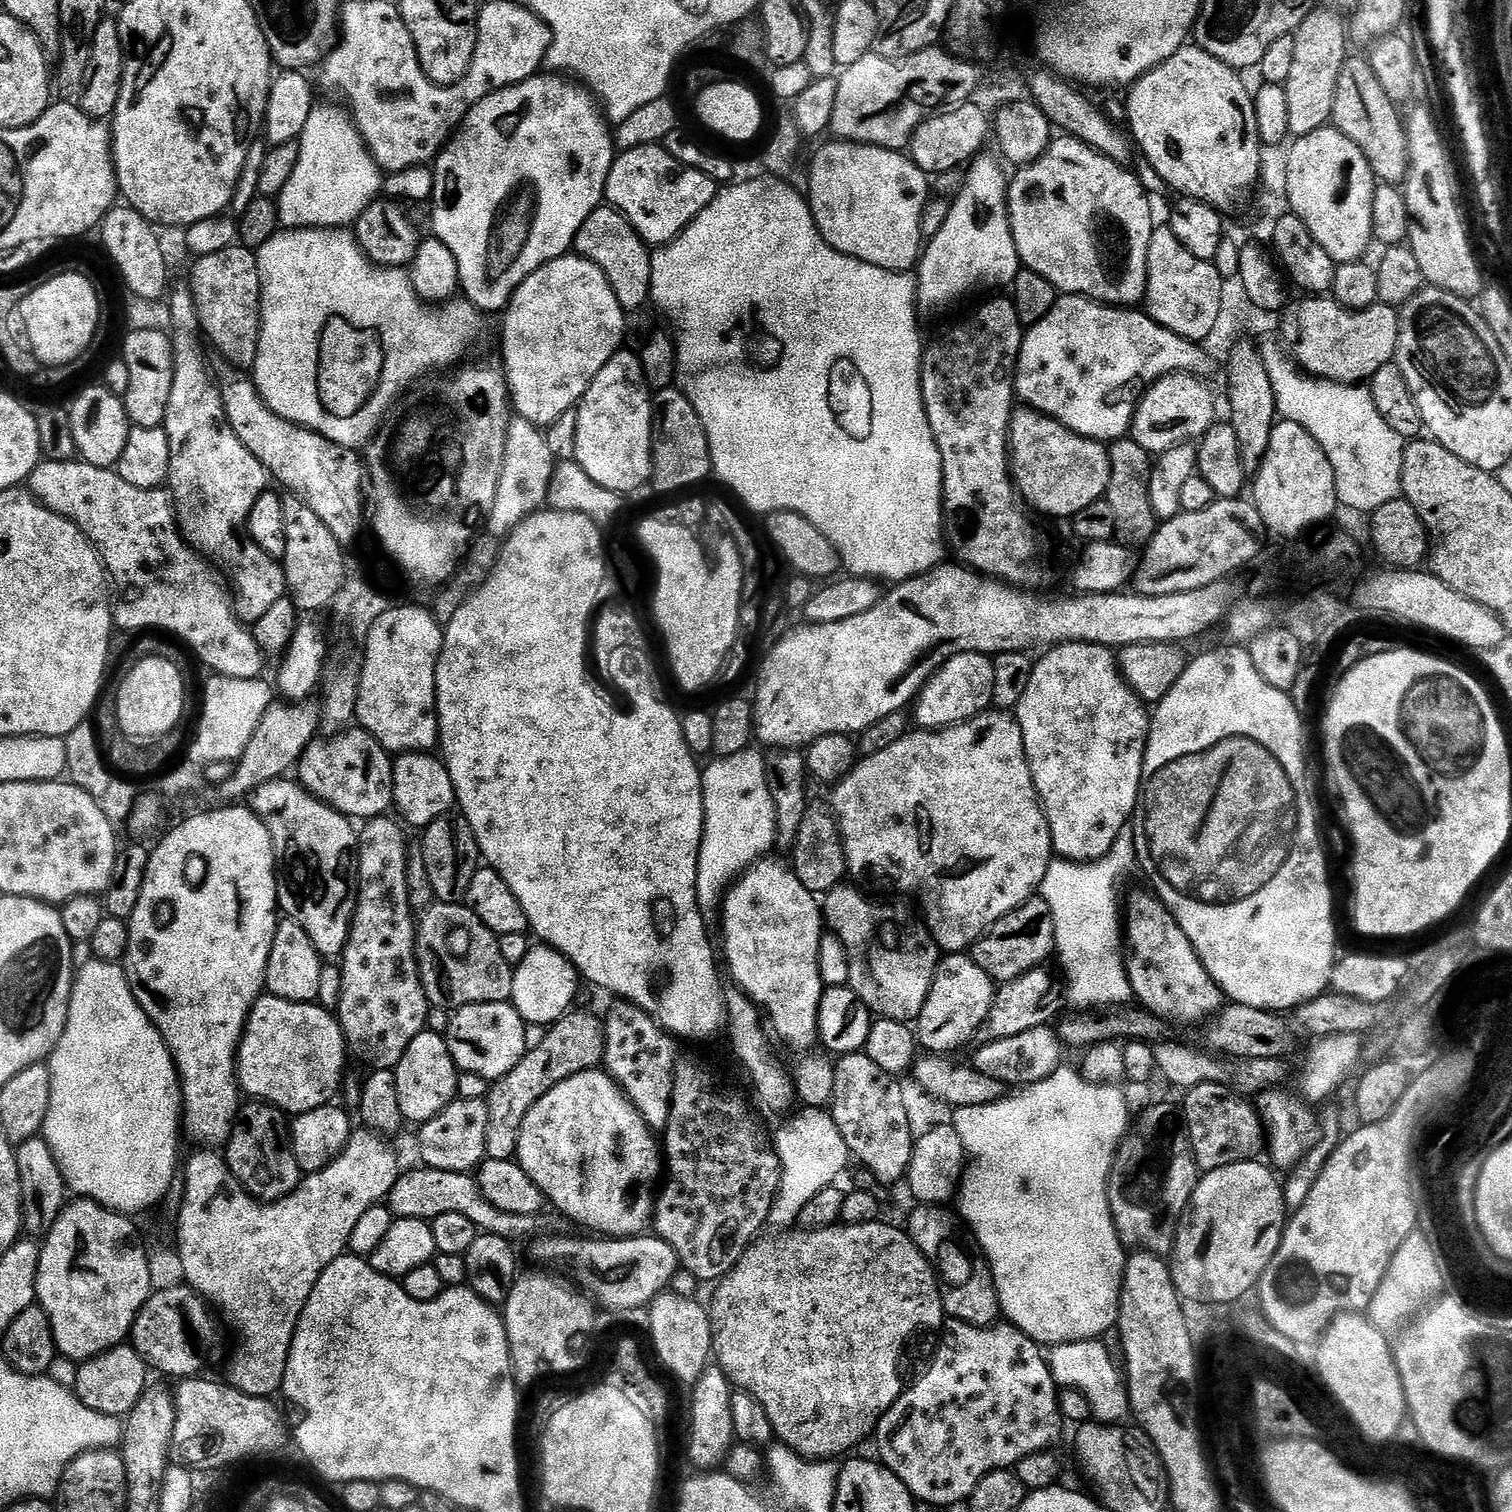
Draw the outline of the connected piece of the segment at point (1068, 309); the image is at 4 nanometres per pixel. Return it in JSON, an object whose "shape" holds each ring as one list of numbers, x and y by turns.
{"shape":[[1064,294,1057,299,1055,306,1050,310,1050,314,1046,314,1046,318,1042,318,1042,322,1031,325,1025,331,1024,341,1016,359,1014,396,1019,403,1020,400,1024,403,1021,405,1027,406,1031,411,1040,412,1041,415,1048,416,1051,420,1056,420,1057,423,1069,428,1074,434,1084,436,1088,440,1099,440,1101,442,1123,440,1129,435,1132,427,1132,415,1136,412,1136,405,1140,403,1140,399,1144,397,1144,393,1147,392,1149,386,1172,372,1204,374,1204,371,1208,368,1208,356,1200,348,1203,347,1199,343,1184,340,1178,334,1174,334,1170,330,1158,326,1158,322,1154,322,1148,317,1147,311,1133,310,1128,306,1101,304,1099,300,1090,300,1087,296,1070,296]]}

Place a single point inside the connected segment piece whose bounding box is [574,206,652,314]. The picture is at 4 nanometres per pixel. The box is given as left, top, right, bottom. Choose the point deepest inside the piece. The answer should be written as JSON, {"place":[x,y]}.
{"place":[607,239]}

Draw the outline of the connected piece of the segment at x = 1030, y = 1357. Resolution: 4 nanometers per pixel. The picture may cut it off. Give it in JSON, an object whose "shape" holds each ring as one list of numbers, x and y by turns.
{"shape":[[952,1322,947,1325,947,1328,948,1333,941,1338,940,1345,936,1348,936,1357,933,1358,928,1373,913,1388,905,1387,901,1391,894,1406,890,1406,888,1413,876,1425,874,1441,876,1440,876,1448,880,1451,879,1463,883,1464,885,1468,889,1468,912,1491,912,1495,917,1501,923,1502,925,1500,928,1504,963,1505,978,1486,978,1482,982,1482,982,1478,986,1478,986,1474,1015,1469,1016,1463,1022,1458,1035,1452,1045,1451,1051,1445,1048,1443,1055,1438,1056,1427,1062,1424,1062,1417,1060,1408,1056,1405,1058,1395,1056,1379,1050,1374,1047,1359,1042,1355,1041,1345,1037,1344,1035,1340,1031,1340,1025,1332,1020,1332,1007,1322,997,1323,990,1328,974,1328,969,1324]]}

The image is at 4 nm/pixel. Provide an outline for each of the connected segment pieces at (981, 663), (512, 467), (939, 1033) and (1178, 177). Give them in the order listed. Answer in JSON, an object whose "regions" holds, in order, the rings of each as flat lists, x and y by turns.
{"regions":[[[967,652,966,654,957,654,954,658,950,658,945,662,943,666,937,670,931,678,929,678,927,684,920,690,920,695,916,697,914,701,914,709,916,708,916,720,914,716,914,724,917,729,920,730,941,730,943,728,955,728,957,724,965,724,967,720,972,720,975,716,980,715,982,712,989,711,992,704,992,695,994,694,994,666,992,665,991,656,983,656,977,652]],[[513,419,508,426,506,454,502,462,502,478,498,482,498,494,494,498,491,512,486,517,487,535,507,537,508,533,514,531,528,516,541,511,546,504,553,469,554,461,547,435,525,420]],[[948,954,936,966,936,973,930,986,930,994,926,994,926,1002,922,1006,922,1014,914,1021,914,1031,919,1047,928,1054,952,1054,955,1048,977,1039,980,1028,990,1014,990,1006,996,997,997,985,972,961,968,954]],[[1185,46,1127,89,1126,121,1132,127,1131,139,1139,155,1141,152,1149,166,1181,197,1221,206,1260,179,1262,145,1252,105,1254,96,1240,81,1240,76,1237,69,1226,66,1201,48]]]}

